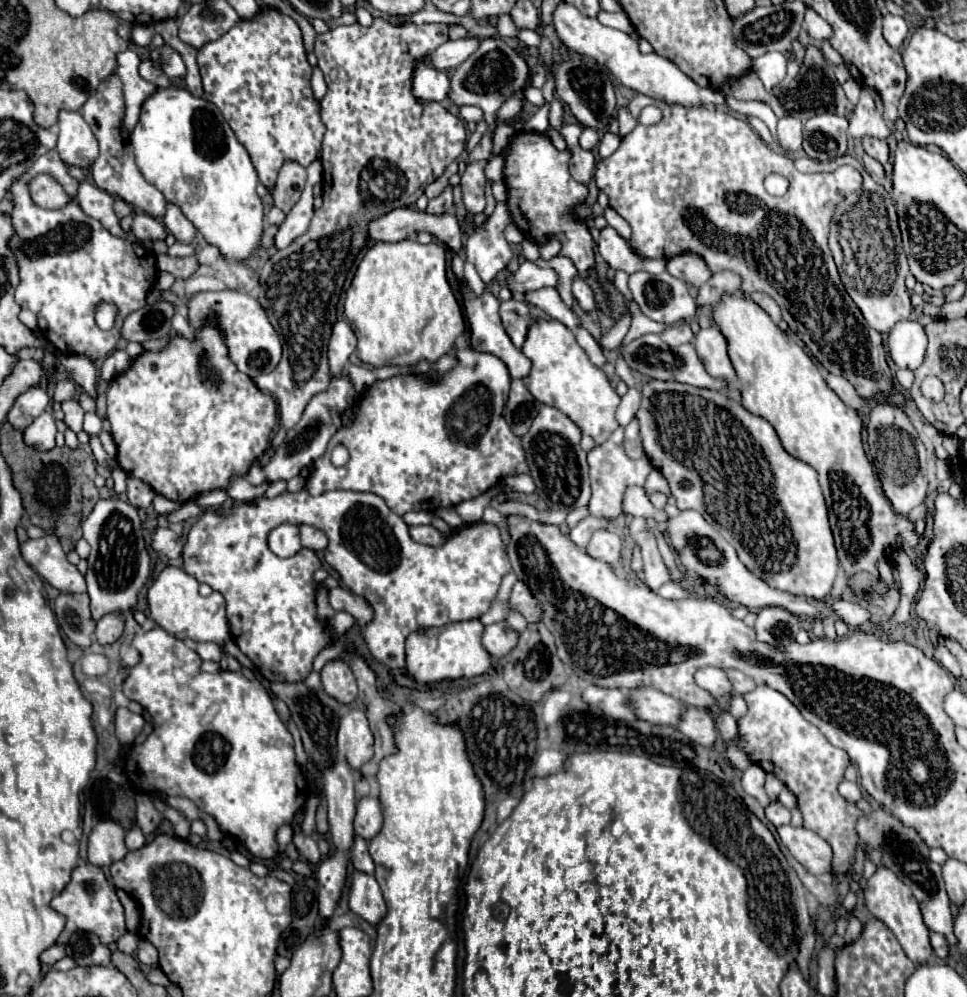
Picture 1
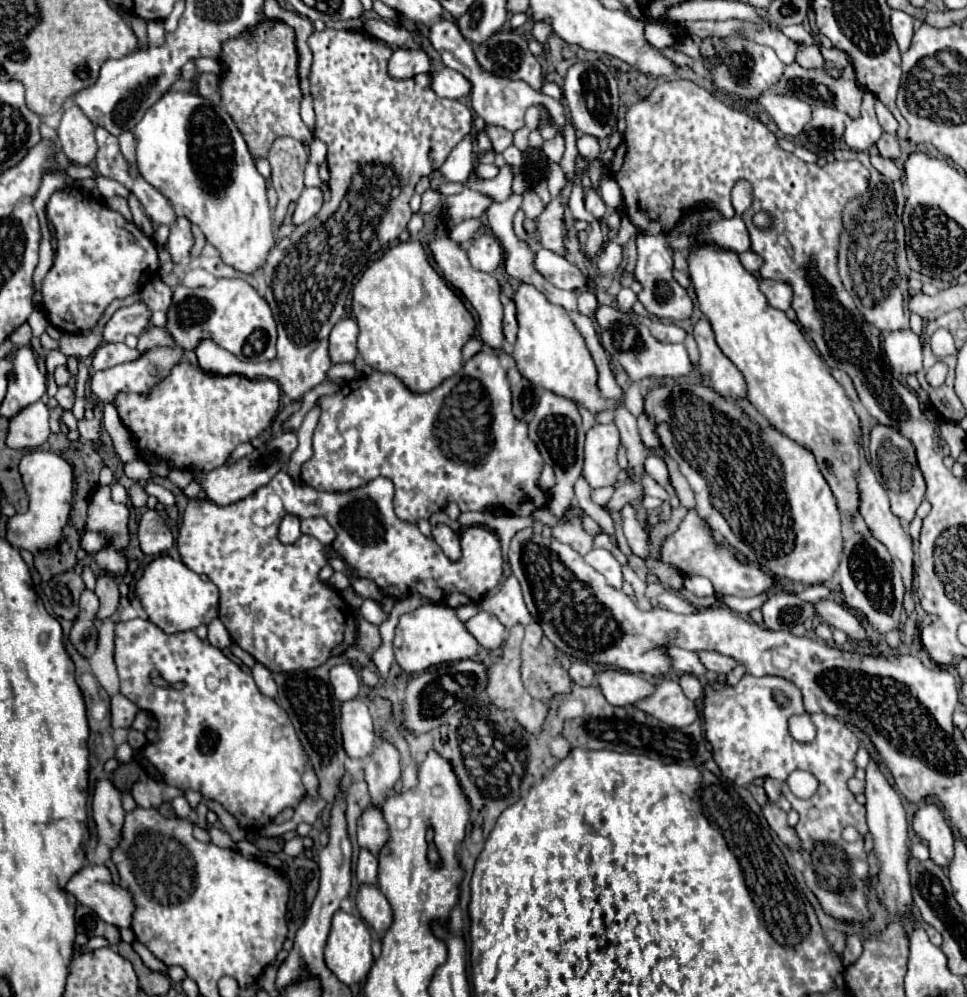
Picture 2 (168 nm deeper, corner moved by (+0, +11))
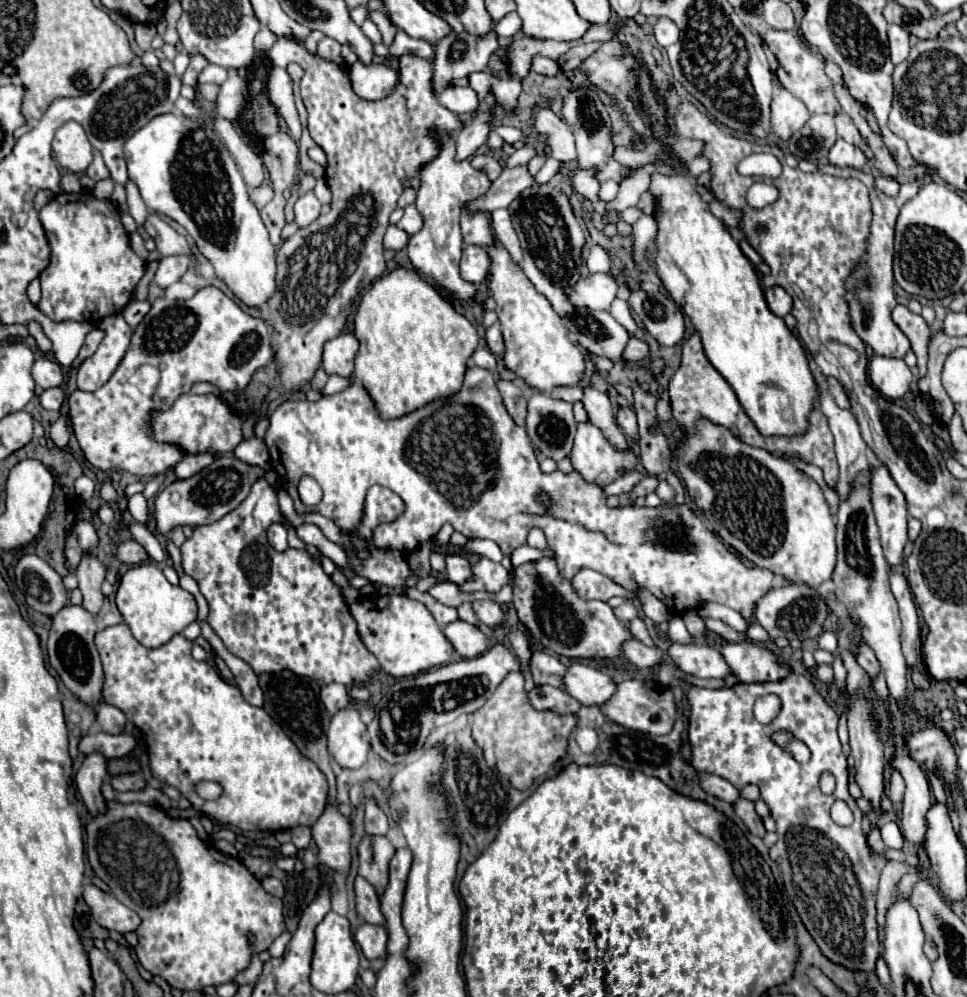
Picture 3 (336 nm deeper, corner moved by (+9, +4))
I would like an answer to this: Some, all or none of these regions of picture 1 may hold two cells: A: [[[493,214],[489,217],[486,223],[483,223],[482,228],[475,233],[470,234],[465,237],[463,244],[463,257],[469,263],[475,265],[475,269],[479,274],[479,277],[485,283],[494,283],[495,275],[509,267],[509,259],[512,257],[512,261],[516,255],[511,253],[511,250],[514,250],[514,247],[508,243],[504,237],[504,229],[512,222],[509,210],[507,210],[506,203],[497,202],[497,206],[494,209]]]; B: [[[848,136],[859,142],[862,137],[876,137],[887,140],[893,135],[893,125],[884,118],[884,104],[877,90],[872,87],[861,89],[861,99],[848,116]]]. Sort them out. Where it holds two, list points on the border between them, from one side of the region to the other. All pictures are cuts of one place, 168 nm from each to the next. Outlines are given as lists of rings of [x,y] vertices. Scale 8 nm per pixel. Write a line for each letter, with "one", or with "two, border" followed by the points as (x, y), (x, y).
A: one
B: one

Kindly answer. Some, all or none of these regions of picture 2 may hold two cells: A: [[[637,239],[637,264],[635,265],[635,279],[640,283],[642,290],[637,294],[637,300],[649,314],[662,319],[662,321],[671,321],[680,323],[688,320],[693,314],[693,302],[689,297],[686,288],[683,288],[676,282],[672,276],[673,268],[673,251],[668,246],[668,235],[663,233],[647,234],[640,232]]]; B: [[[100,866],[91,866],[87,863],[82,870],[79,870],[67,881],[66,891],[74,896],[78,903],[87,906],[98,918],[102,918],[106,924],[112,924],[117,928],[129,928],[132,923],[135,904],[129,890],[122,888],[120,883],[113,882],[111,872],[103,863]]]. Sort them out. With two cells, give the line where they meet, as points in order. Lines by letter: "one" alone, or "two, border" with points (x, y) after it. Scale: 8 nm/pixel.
A: one
B: one

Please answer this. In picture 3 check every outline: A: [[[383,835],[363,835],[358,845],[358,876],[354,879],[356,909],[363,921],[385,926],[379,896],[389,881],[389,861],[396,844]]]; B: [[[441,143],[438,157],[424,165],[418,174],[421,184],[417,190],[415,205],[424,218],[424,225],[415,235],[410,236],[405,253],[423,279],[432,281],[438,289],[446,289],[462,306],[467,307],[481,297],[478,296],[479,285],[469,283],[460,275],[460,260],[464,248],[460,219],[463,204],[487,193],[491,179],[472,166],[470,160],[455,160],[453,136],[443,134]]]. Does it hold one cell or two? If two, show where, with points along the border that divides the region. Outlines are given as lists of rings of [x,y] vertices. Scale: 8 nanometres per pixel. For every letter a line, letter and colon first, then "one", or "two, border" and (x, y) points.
A: two, border (358, 874), (363, 876), (379, 895)
B: one

